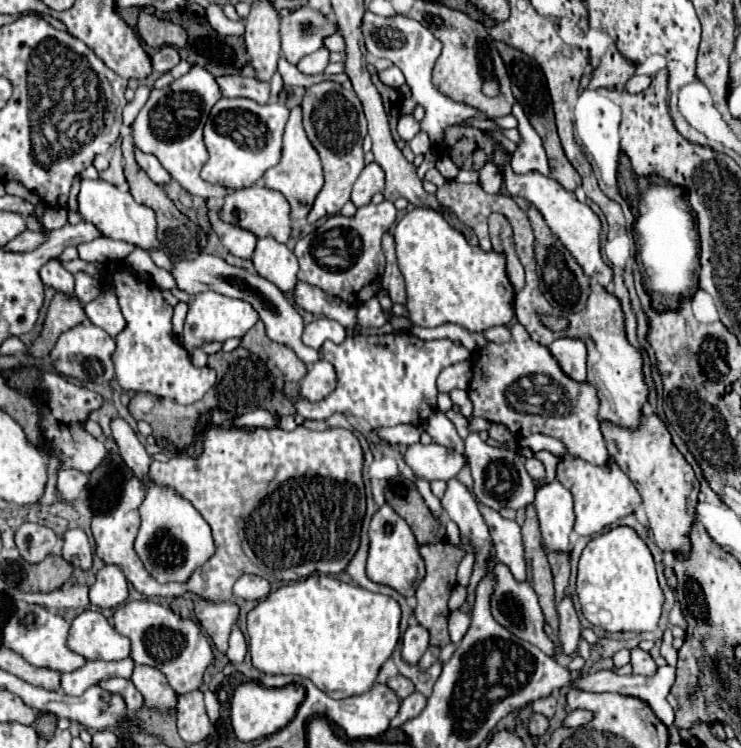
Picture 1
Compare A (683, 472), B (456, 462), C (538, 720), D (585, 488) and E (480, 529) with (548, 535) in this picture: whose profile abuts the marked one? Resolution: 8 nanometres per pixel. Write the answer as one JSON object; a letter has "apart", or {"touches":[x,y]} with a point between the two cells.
{"A":"apart","B":"apart","C":"apart","D":{"touches":[572,502]},"E":"apart"}

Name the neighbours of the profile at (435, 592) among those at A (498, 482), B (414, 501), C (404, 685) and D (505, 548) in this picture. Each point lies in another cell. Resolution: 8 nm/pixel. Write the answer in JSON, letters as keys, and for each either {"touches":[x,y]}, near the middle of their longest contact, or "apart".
{"A":"apart","B":{"touches":[432,543]},"C":"apart","D":"apart"}

